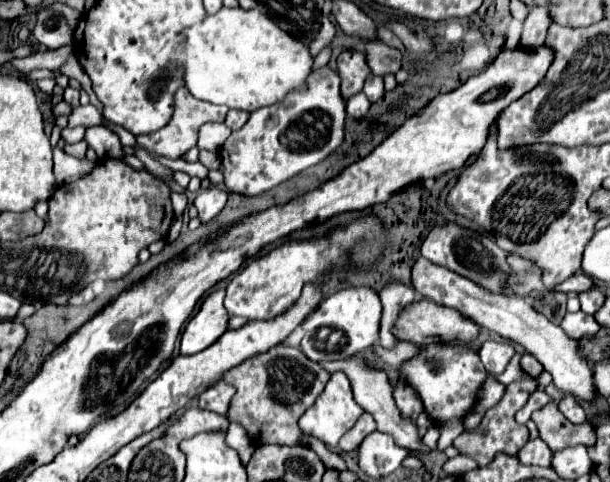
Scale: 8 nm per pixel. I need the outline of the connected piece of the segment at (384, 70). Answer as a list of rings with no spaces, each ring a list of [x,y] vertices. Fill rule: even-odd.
[[[381,40],[365,42],[365,56],[373,74],[395,74],[401,68],[401,52],[383,44]]]

